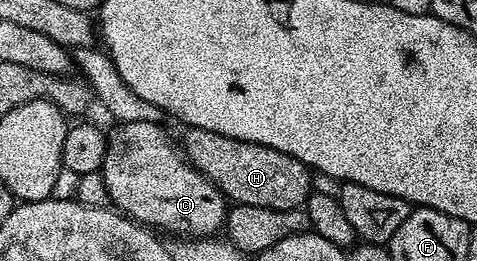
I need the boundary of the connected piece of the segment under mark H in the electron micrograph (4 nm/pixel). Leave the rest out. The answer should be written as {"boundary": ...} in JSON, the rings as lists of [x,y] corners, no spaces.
{"boundary":[[[188,127],[185,132],[184,143],[182,139],[182,150],[188,156],[188,162],[197,167],[223,193],[225,199],[233,204],[258,205],[262,209],[294,209],[295,207],[303,208],[308,202],[308,197],[313,192],[313,172],[302,161],[278,149],[270,149],[266,145],[258,145],[250,141],[238,141],[234,137],[226,137],[210,129]]]}

